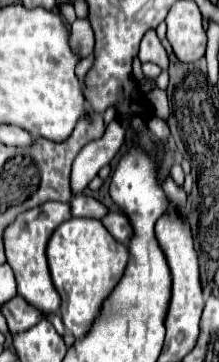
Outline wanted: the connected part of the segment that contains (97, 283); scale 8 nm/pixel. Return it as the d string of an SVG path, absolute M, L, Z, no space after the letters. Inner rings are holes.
M74 217L56 227L56 231L50 237L50 243L46 245L46 257L52 283L60 295L58 315L62 317L64 327L76 339L80 339L94 323L104 299L116 287L118 279L126 269L128 263L126 245L118 243L98 219Z

